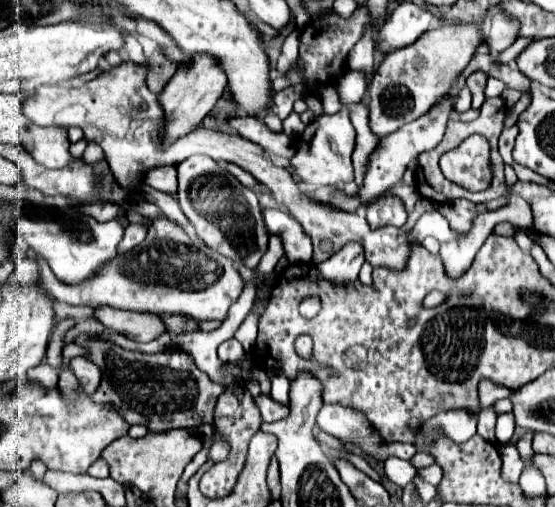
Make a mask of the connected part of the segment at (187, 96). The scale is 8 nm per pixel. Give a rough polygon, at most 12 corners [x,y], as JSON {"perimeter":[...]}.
{"perimeter":[[191,55],[159,95],[165,139],[187,135],[215,107],[227,75]]}

